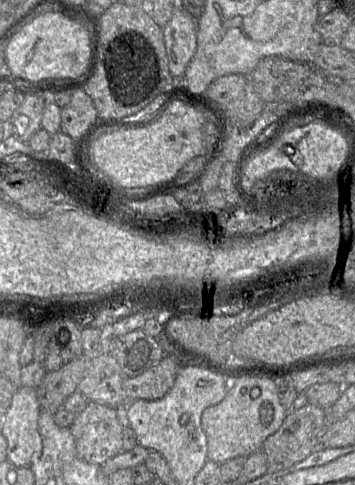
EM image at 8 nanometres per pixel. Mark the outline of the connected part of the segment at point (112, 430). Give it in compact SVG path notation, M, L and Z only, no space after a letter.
M89 402L83 411L76 414L70 430L75 438L76 456L86 462L102 465L123 450L123 427L115 407Z

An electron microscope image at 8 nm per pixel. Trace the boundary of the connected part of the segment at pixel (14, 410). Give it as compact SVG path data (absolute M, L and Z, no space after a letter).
M21 386L14 394L1 422L1 433L7 441L7 460L16 466L29 467L32 460L42 450L42 440L38 425L40 412L41 407L36 388Z

